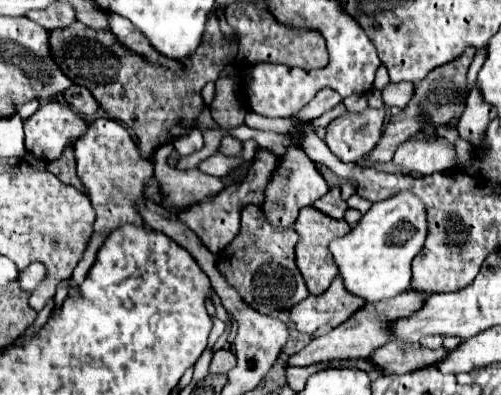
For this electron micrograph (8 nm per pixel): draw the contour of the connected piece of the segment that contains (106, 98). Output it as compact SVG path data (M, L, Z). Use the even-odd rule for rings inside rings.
M216 16L210 20L204 40L194 54L184 58L186 72L174 76L168 70L152 66L144 62L136 52L124 48L110 27L105 29L88 28L80 22L72 24L72 28L64 30L50 30L52 38L52 56L64 68L66 76L74 84L86 86L94 98L102 104L106 114L118 122L124 122L134 136L138 138L138 148L144 158L164 146L174 142L176 138L188 134L190 130L198 128L198 116L204 112L206 104L202 100L202 86L218 78L220 70L236 58L238 42L226 42L224 34L220 32Z

